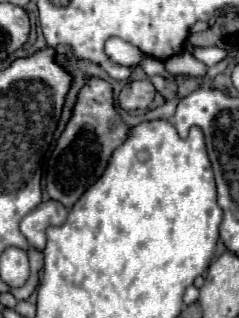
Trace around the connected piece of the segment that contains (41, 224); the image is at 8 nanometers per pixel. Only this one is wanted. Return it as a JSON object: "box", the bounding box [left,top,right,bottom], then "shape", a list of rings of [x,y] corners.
{"box":[20,200,68,250],"shape":[[[56,200],[42,202],[38,208],[34,208],[30,214],[24,216],[24,220],[20,222],[20,230],[30,242],[30,246],[42,250],[46,246],[46,228],[64,224],[66,214],[68,210],[64,208],[64,204]]]}

